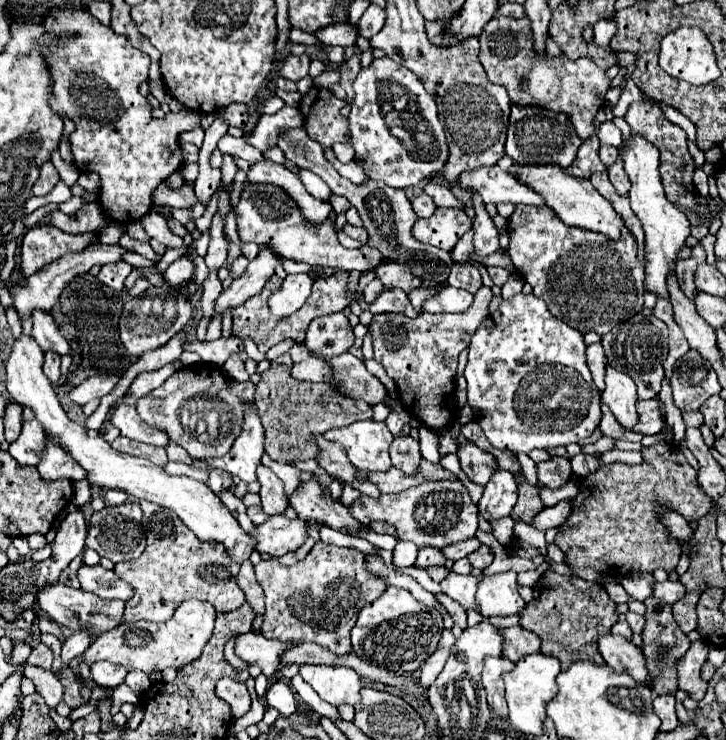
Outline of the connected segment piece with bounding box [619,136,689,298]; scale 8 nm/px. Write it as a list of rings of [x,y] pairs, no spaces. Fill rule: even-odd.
[[[631,136],[631,142],[619,152],[625,162],[625,172],[629,174],[631,180],[631,190],[629,190],[631,208],[641,220],[641,226],[645,230],[645,256],[647,256],[645,288],[655,296],[667,298],[665,278],[669,274],[669,266],[677,262],[677,252],[681,250],[681,246],[685,246],[685,238],[689,236],[689,220],[663,194],[663,186],[659,178],[659,154],[655,146],[649,146],[645,140]]]

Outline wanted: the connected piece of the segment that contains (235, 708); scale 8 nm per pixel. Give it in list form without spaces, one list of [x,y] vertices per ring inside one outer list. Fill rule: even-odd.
[[[221,678],[215,686],[215,692],[219,698],[223,698],[231,706],[233,718],[241,718],[249,712],[251,698],[249,698],[247,686],[243,682],[237,682],[231,678]]]

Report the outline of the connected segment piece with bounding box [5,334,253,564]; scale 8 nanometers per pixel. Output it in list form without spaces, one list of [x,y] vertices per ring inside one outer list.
[[[21,334],[21,338],[17,338],[13,344],[13,350],[5,366],[7,368],[7,390],[17,404],[25,404],[33,408],[35,418],[45,428],[45,434],[59,440],[65,452],[85,468],[91,484],[99,484],[103,490],[117,488],[137,500],[149,500],[149,502],[155,502],[159,506],[173,510],[197,534],[197,538],[201,540],[211,538],[223,544],[231,560],[237,564],[243,564],[251,556],[253,538],[249,538],[249,534],[243,532],[239,522],[223,506],[223,502],[211,492],[207,484],[197,482],[187,476],[169,476],[163,468],[155,466],[151,460],[117,452],[109,446],[109,442],[105,442],[105,438],[97,430],[87,430],[75,424],[73,420],[69,420],[57,400],[57,394],[49,378],[43,374],[41,366],[43,366],[43,350],[37,346],[37,342],[31,336]]]

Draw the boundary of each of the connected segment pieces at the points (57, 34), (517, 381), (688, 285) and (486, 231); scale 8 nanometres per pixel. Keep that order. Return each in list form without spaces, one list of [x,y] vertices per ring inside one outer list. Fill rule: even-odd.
[[[65,4],[65,6],[51,8],[49,14],[45,16],[45,30],[47,30],[47,34],[45,34],[45,38],[39,42],[39,46],[41,46],[41,56],[43,56],[45,62],[47,62],[49,76],[51,76],[51,98],[49,98],[49,106],[51,106],[51,110],[53,110],[55,114],[61,114],[63,118],[69,118],[69,120],[75,124],[75,130],[73,130],[73,134],[69,136],[69,144],[71,144],[71,152],[73,152],[73,164],[75,164],[75,168],[77,168],[79,172],[95,172],[95,174],[99,176],[99,180],[101,180],[101,184],[99,184],[99,196],[97,196],[97,198],[99,198],[99,206],[103,208],[103,214],[105,214],[111,222],[117,222],[117,224],[137,222],[137,220],[141,220],[145,214],[149,214],[151,208],[153,208],[151,194],[153,194],[153,190],[155,190],[155,186],[157,186],[155,180],[163,180],[163,178],[171,176],[173,172],[177,172],[177,170],[183,166],[183,154],[181,154],[179,134],[185,132],[185,130],[197,128],[201,116],[195,114],[195,112],[189,110],[189,108],[183,108],[181,112],[177,112],[177,114],[171,112],[171,114],[163,116],[161,120],[153,118],[153,116],[151,116],[151,104],[149,104],[149,102],[139,94],[139,90],[137,90],[137,86],[147,80],[147,72],[149,72],[149,64],[151,64],[149,56],[145,56],[141,50],[133,48],[131,42],[129,42],[125,36],[119,36],[119,34],[115,34],[109,26],[103,26],[103,24],[101,24],[97,18],[93,18],[87,10],[75,8],[73,4]]]
[[[519,292],[503,300],[497,312],[491,314],[491,320],[479,324],[471,336],[465,380],[473,420],[483,428],[493,448],[531,452],[533,448],[567,446],[589,438],[601,420],[601,392],[593,386],[581,332],[555,318],[547,310],[547,304],[533,294]]]
[[[695,244],[691,250],[693,250],[693,254],[689,258],[677,262],[677,278],[679,278],[679,286],[681,286],[683,294],[693,300],[695,292],[697,292],[695,282],[693,282],[693,270],[697,270],[697,266],[701,262],[705,262],[705,250],[699,244]]]
[[[473,198],[473,202],[475,202],[475,212],[477,212],[477,218],[473,222],[473,232],[475,232],[473,248],[475,248],[475,254],[477,256],[491,256],[499,250],[497,228],[493,224],[493,218],[485,210],[481,198]]]

